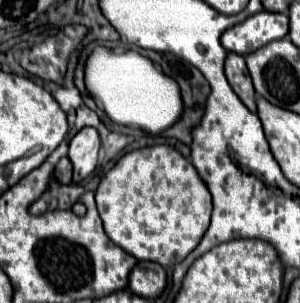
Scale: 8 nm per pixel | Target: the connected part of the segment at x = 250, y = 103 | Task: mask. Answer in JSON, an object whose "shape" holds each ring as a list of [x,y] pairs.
{"shape":[[[227,53],[225,77],[227,77],[229,85],[233,87],[233,91],[239,95],[239,99],[247,105],[247,109],[255,113],[257,111],[257,107],[255,107],[255,91],[253,91],[253,85],[251,85],[249,71],[247,71],[243,55]]]}

